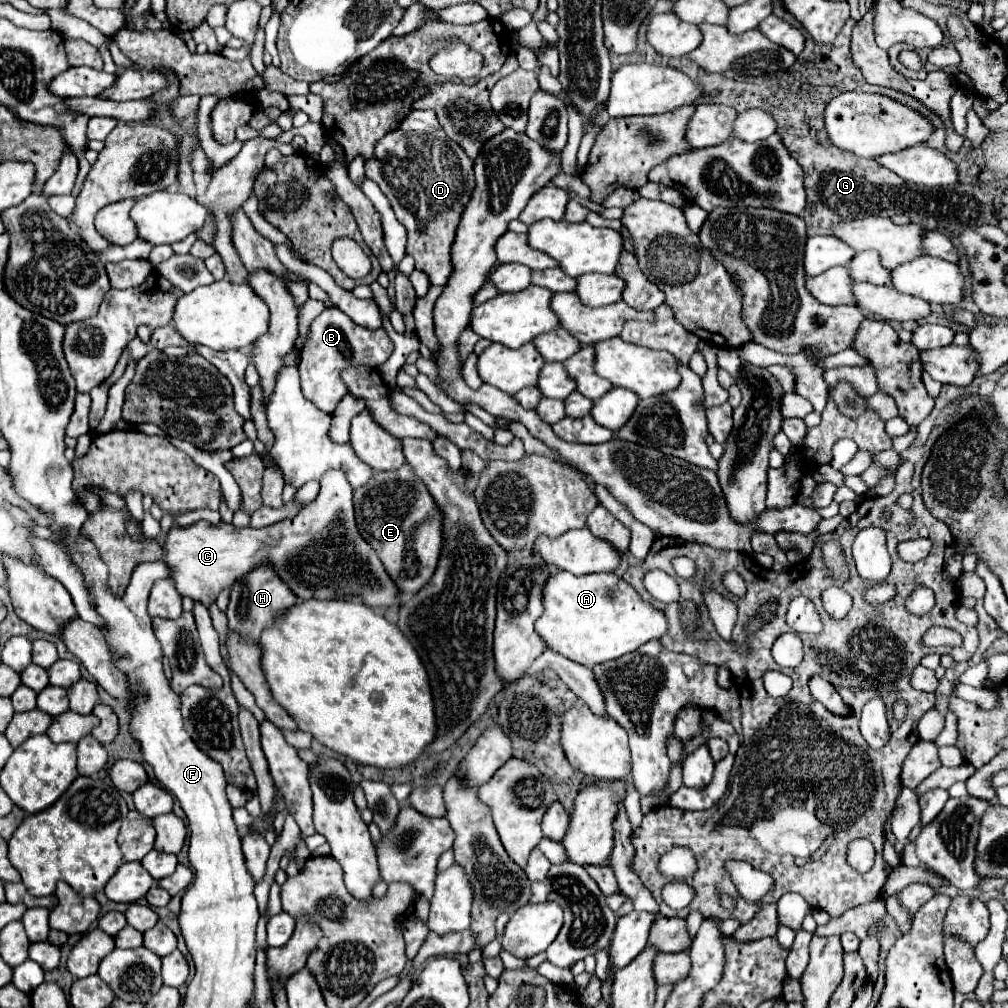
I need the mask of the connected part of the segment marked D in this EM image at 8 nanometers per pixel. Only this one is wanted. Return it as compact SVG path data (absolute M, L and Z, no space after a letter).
M413 109L397 131L387 133L375 147L375 157L365 163L365 175L375 181L389 199L397 219L409 233L407 255L415 259L415 269L425 271L431 279L431 289L415 305L415 333L433 353L439 351L439 339L435 335L433 305L443 293L453 263L451 245L455 241L455 229L461 221L461 213L475 189L473 161L451 141L439 127L433 111Z

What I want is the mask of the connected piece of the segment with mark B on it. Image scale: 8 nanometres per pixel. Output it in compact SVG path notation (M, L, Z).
M337 307L325 309L313 323L307 335L307 343L301 351L299 375L301 375L301 389L303 395L313 401L321 411L331 413L341 397L347 393L347 385L341 379L341 371L353 365L367 365L377 369L383 365L389 355L393 353L393 341L383 329L363 329L355 325L343 311Z

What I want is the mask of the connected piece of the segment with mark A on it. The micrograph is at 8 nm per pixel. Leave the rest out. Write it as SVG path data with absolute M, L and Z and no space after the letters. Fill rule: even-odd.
M567 571L553 573L543 589L543 605L545 613L537 619L535 631L545 639L547 647L585 667L631 653L647 641L661 639L669 629L665 613L645 603L639 593L615 573L579 577Z

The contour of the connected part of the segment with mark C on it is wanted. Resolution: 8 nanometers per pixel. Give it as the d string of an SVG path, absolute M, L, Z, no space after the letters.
M327 471L317 499L295 517L253 529L199 521L187 529L173 527L163 543L165 563L183 597L211 605L223 589L259 565L271 565L299 599L359 599L369 607L401 607L399 587L387 577L375 549L363 541L353 513L353 491L341 471Z

